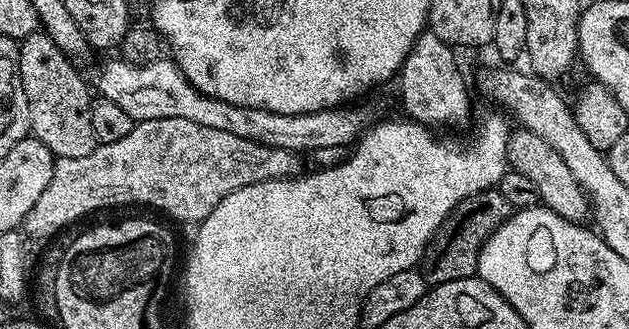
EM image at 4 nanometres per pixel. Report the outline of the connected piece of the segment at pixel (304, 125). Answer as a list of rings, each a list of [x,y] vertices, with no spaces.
[[[120,59],[105,61],[97,69],[91,85],[100,96],[111,99],[133,122],[151,119],[191,119],[191,123],[203,123],[203,127],[215,127],[218,131],[231,131],[239,139],[258,141],[260,145],[283,147],[293,153],[308,155],[316,149],[341,149],[352,146],[357,138],[378,120],[379,114],[365,105],[320,109],[314,113],[283,115],[259,107],[239,107],[223,103],[203,95],[181,73],[176,61],[162,59],[146,65],[132,65]]]

